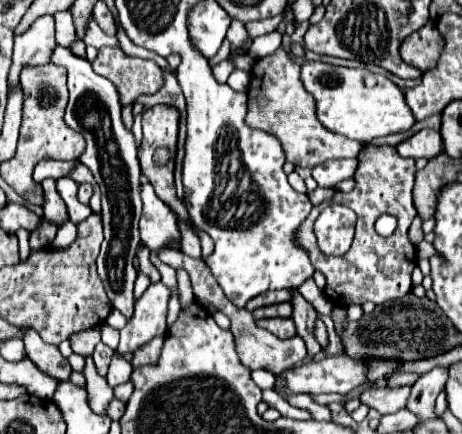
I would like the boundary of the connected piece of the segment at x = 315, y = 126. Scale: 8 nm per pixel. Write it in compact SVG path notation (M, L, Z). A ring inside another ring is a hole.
M281 48L263 60L257 60L251 72L251 88L249 88L249 112L247 124L251 128L265 130L277 136L285 148L285 156L295 166L317 166L331 158L355 158L363 144L351 138L337 136L329 132L315 114L315 100L307 94L301 78L299 64L287 56Z

